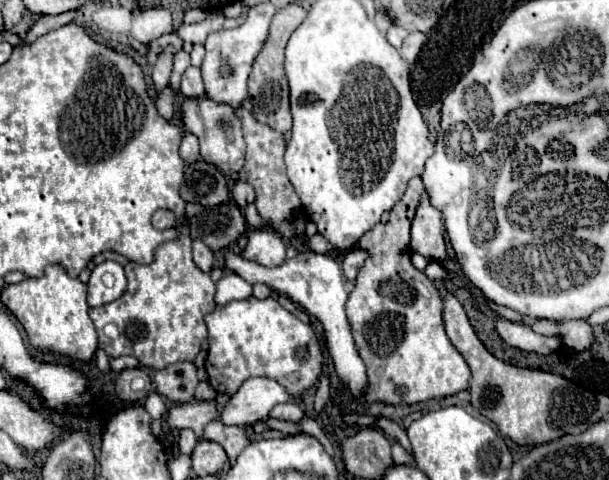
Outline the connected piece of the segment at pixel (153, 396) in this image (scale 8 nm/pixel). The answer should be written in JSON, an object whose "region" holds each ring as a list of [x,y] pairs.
{"region":[[[150,392],[144,406],[146,406],[148,414],[154,418],[154,422],[152,422],[152,432],[158,436],[158,434],[162,432],[162,422],[164,422],[164,416],[166,416],[164,398],[162,398],[158,392]]]}

